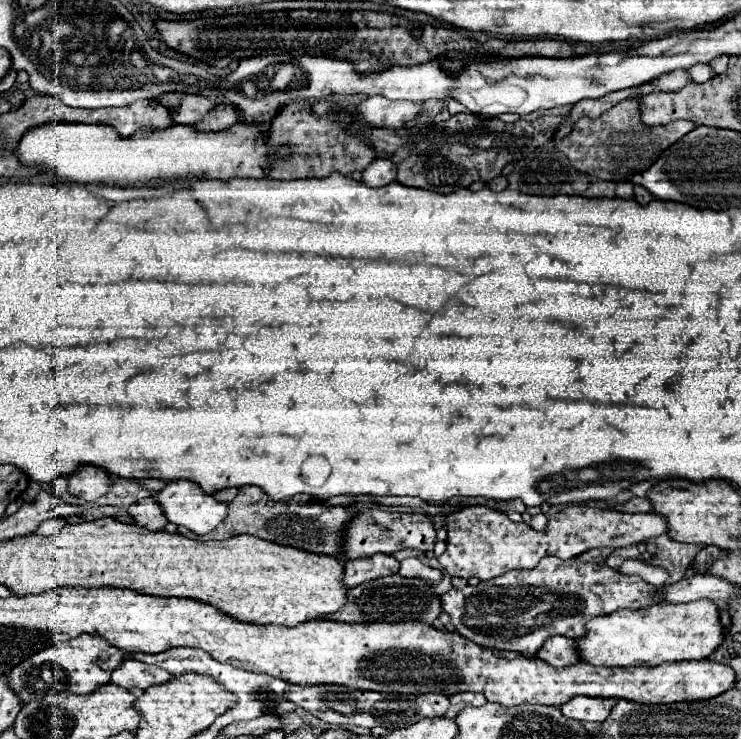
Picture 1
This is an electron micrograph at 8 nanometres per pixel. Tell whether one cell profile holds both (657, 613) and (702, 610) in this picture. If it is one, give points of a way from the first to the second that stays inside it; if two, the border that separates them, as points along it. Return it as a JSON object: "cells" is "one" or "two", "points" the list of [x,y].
{"cells":"one","points":[[686,623]]}

